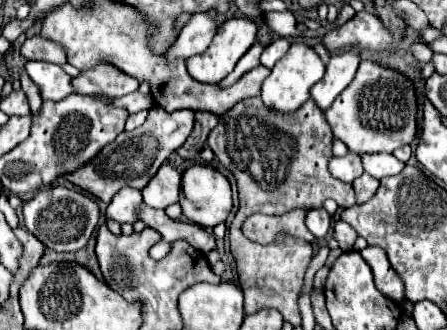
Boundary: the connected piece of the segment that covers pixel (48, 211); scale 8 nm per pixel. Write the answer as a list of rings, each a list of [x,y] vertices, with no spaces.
[[[49,187],[37,191],[29,201],[23,203],[23,223],[47,249],[53,251],[79,251],[87,245],[93,229],[99,221],[99,207],[93,199],[85,197],[67,187]]]

